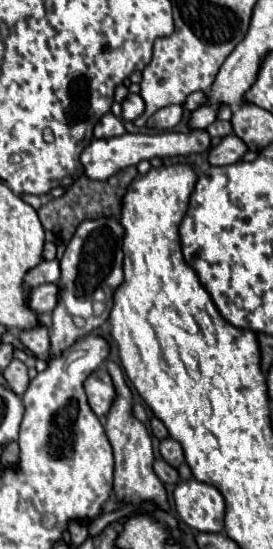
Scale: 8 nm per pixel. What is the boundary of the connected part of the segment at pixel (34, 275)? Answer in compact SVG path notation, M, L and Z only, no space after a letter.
M43 260L25 274L23 286L31 290L31 288L37 288L37 286L47 284L47 282L57 284L57 276L59 276L59 260L51 260L51 262Z

